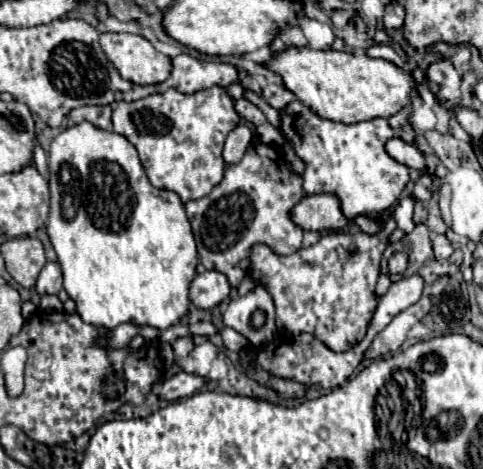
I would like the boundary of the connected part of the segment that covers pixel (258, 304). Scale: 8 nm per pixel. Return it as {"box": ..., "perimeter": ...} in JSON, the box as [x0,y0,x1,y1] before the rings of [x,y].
{"box":[224,285,276,347],"perimeter":[[[256,285],[244,297],[230,301],[224,311],[224,325],[242,333],[254,347],[266,347],[276,335],[272,295]]]}

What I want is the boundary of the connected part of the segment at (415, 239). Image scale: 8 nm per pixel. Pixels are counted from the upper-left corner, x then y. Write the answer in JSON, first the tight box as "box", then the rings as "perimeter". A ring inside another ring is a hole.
{"box":[382,225,432,275],"perimeter":[[[418,225],[404,239],[400,239],[396,243],[390,243],[386,247],[382,259],[388,259],[394,251],[408,251],[410,253],[410,269],[404,275],[412,275],[414,271],[418,271],[418,267],[422,267],[422,261],[426,261],[432,255],[432,247],[430,247],[430,239],[428,239],[428,229],[424,225]]]}

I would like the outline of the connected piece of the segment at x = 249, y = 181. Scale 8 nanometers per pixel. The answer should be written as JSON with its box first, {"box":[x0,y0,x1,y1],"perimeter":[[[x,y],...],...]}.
{"box":[186,141,304,287],"perimeter":[[[254,141],[242,161],[226,167],[224,179],[210,195],[186,203],[186,215],[192,223],[192,231],[198,225],[200,243],[208,251],[208,259],[200,259],[202,265],[206,269],[222,271],[230,285],[238,287],[246,275],[240,263],[248,259],[254,245],[264,243],[278,255],[298,251],[304,231],[292,223],[290,211],[302,197],[302,177],[290,171],[282,151]]]}

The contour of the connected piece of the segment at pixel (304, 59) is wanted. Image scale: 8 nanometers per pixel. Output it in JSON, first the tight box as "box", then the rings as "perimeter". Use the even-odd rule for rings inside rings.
{"box":[266,47,416,125],"perimeter":[[[288,47],[280,53],[272,51],[266,67],[280,75],[284,87],[292,91],[312,113],[346,125],[376,117],[392,117],[400,107],[410,103],[412,89],[416,85],[414,79],[394,63],[334,49],[314,51],[308,47]]]}

